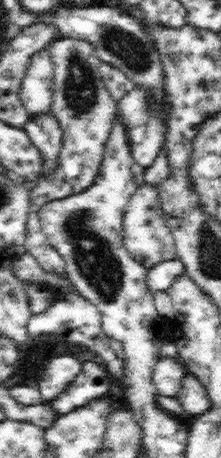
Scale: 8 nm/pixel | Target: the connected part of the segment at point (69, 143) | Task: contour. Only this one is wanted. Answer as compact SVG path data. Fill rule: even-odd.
M60 38L50 44L48 54L54 65L51 113L62 129L63 147L57 157L57 168L48 177L40 177L34 187L30 188L31 209L27 215L25 252L30 252L36 258L44 272L65 275L64 259L48 244L41 228L39 213L44 205L78 194L95 183L117 113L116 100L101 79L99 68L104 62L98 58L97 52L88 41Z

